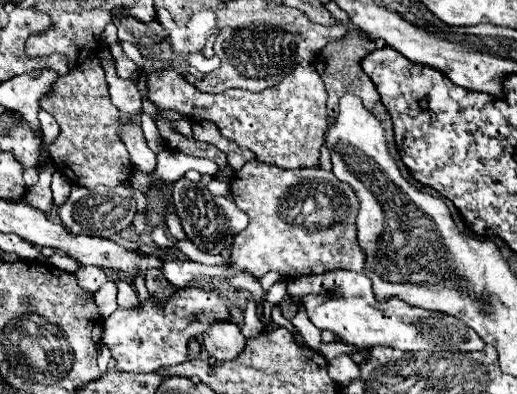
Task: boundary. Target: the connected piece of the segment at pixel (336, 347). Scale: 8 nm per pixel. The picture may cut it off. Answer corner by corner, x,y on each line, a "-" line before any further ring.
335,340
334,342
325,344
325,350
322,350
322,355
327,360
331,360
332,358
344,353
350,354
353,349
353,346

